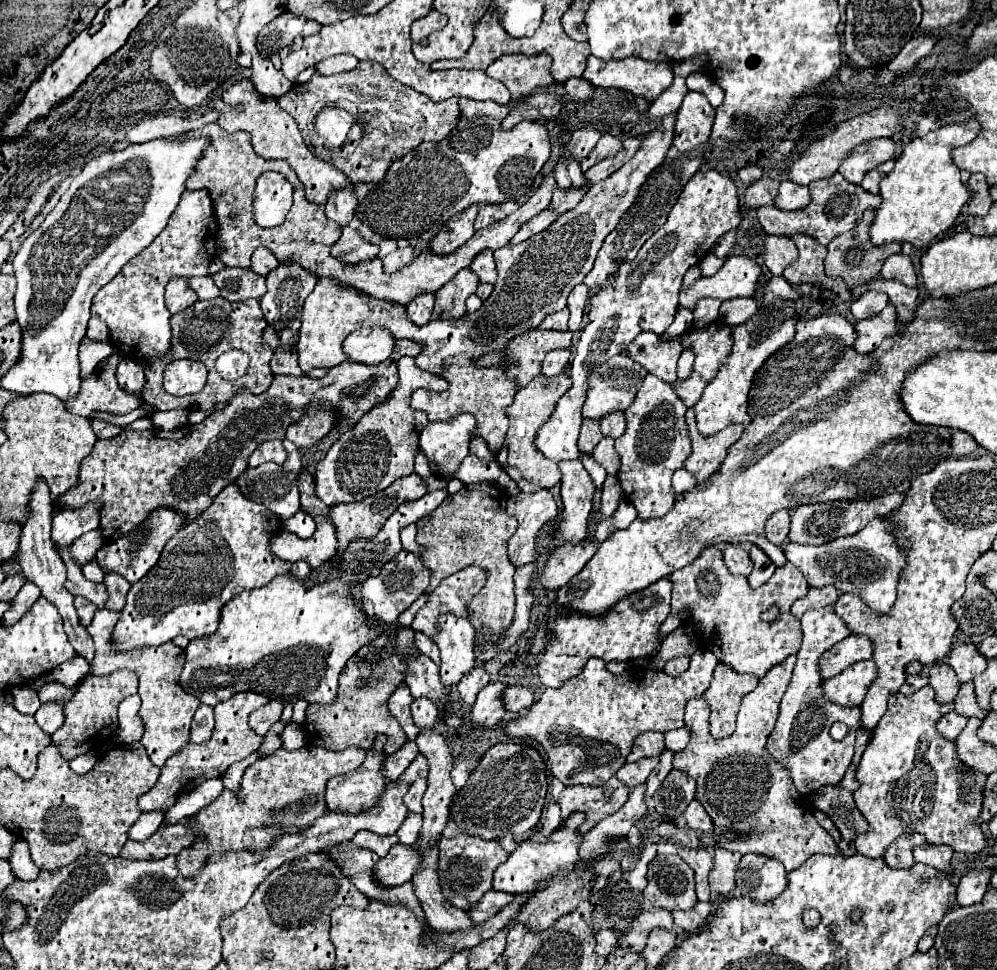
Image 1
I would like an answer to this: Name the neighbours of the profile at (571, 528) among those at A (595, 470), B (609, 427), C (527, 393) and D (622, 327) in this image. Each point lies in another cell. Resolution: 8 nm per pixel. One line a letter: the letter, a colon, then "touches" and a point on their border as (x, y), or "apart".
A: touches (588, 472)
B: apart
C: touches (560, 472)
D: touches (568, 459)

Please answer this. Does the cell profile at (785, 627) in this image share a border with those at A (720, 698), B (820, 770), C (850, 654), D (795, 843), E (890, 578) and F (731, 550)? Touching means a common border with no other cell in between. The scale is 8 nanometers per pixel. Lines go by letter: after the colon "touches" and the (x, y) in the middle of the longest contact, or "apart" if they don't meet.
A: touches (737, 671)
B: touches (802, 636)
C: apart
D: touches (776, 664)
E: touches (801, 572)
F: touches (728, 568)

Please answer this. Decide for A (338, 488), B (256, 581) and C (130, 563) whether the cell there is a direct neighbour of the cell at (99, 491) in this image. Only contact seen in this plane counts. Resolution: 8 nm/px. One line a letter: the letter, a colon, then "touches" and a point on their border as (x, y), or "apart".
A: touches (390, 392)
B: touches (209, 505)
C: touches (146, 520)

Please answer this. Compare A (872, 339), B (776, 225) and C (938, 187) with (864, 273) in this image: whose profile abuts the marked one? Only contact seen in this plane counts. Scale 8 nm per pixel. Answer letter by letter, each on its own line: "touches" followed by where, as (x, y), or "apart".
A: apart
B: touches (854, 226)
C: touches (870, 236)

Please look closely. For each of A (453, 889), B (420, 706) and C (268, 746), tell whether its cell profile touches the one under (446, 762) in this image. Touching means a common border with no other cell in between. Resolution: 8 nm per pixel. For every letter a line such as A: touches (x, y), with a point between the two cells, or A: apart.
A: touches (442, 830)
B: touches (425, 726)
C: apart

